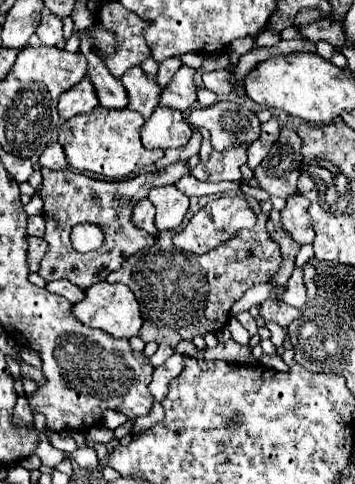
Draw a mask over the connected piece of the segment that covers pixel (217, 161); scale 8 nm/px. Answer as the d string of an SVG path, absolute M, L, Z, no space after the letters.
M243 145L231 147L227 151L213 151L207 161L199 161L199 165L191 171L195 179L219 183L219 181L241 181L241 165L247 161L247 149Z

